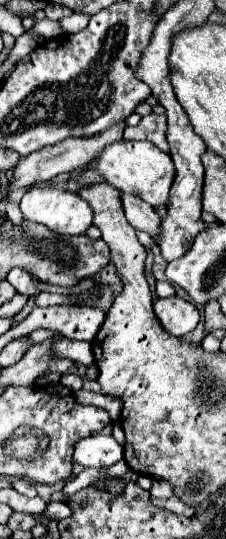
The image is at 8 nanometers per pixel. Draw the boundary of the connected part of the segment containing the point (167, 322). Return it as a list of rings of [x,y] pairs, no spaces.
[[[178,296],[156,298],[154,312],[156,312],[158,320],[162,322],[162,326],[172,336],[178,336],[178,338],[192,332],[200,322],[200,314],[198,314],[196,306],[184,298],[178,298]]]

